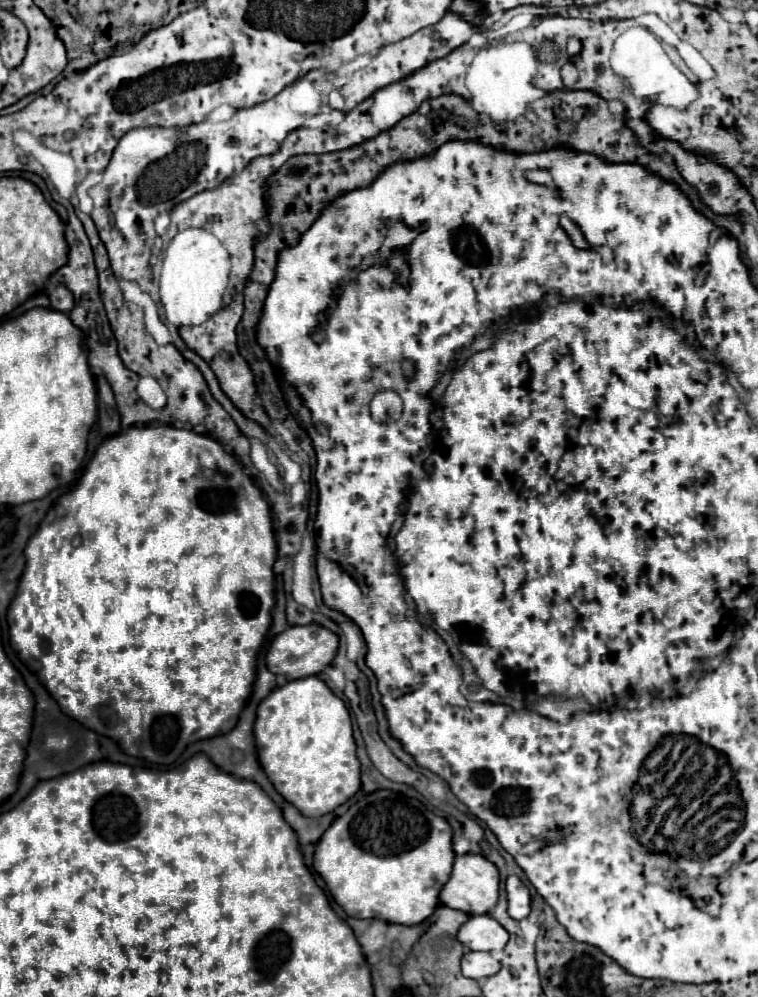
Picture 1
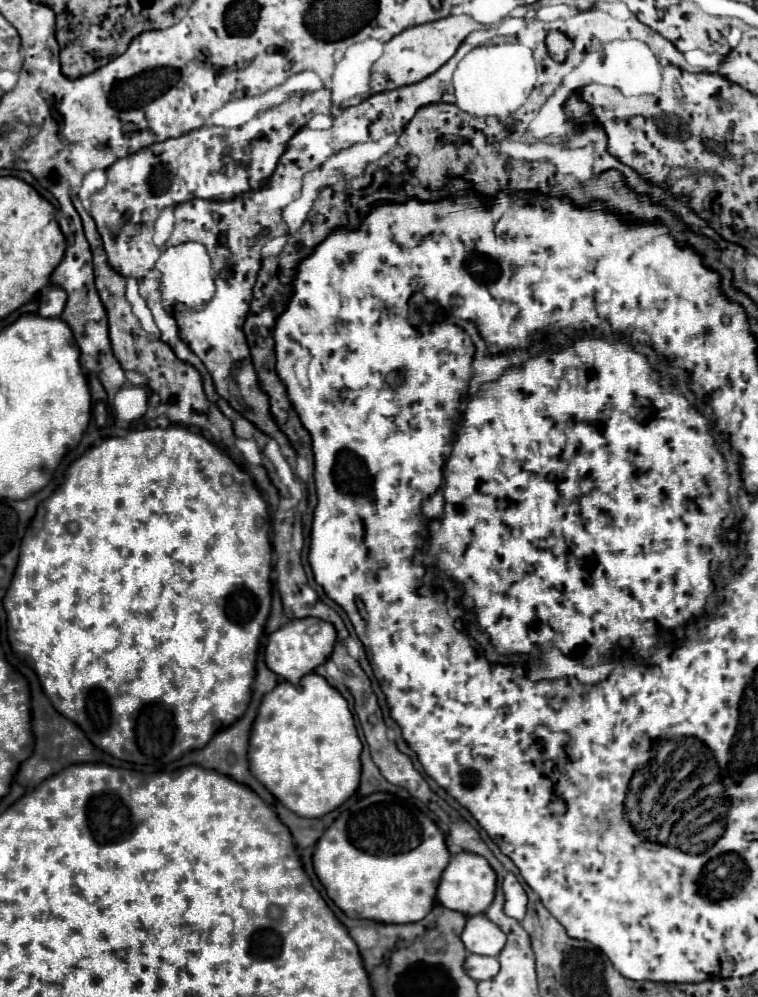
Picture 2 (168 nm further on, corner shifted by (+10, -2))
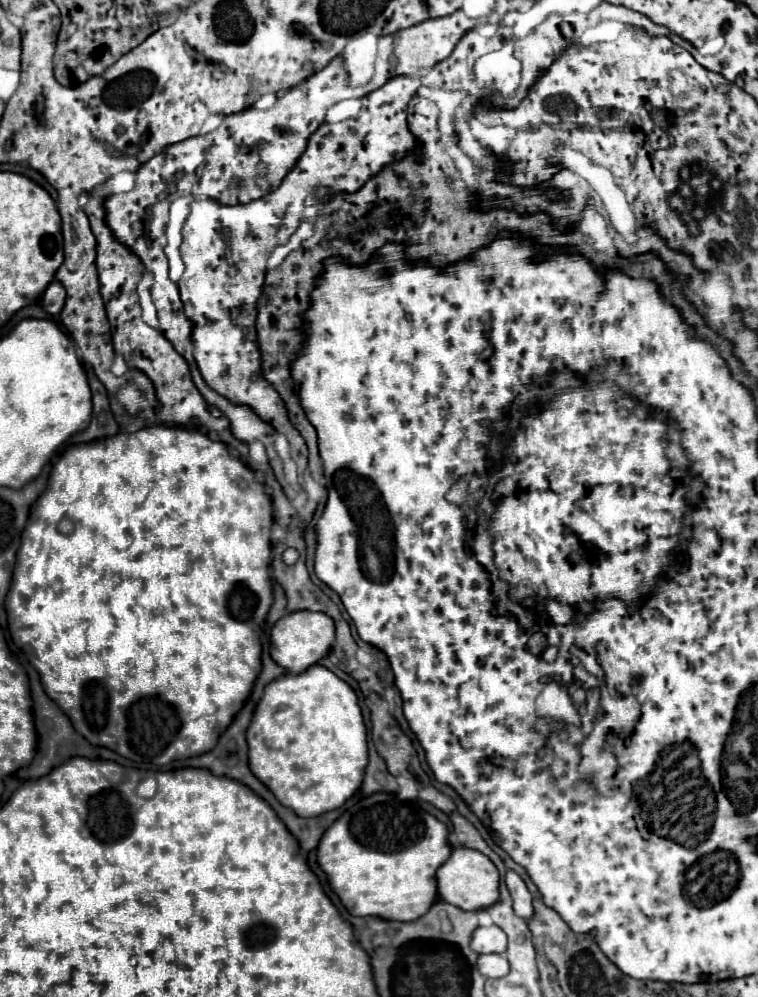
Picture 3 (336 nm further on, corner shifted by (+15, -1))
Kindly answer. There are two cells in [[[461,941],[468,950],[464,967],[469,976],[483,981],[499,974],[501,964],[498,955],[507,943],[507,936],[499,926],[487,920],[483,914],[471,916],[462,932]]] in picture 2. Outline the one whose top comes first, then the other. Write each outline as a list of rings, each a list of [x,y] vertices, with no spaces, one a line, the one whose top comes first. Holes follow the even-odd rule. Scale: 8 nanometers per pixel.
[[[479,914],[467,920],[461,941],[468,953],[498,957],[505,948],[507,936],[499,926]]]
[[[468,953],[468,959],[466,959],[464,967],[469,976],[478,981],[489,980],[489,978],[497,976],[501,971],[498,957],[482,954]]]

